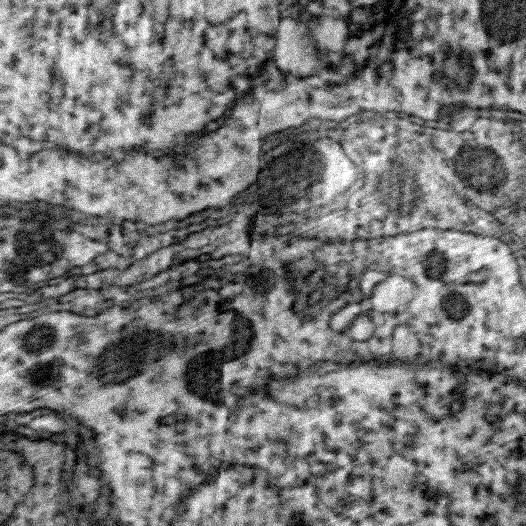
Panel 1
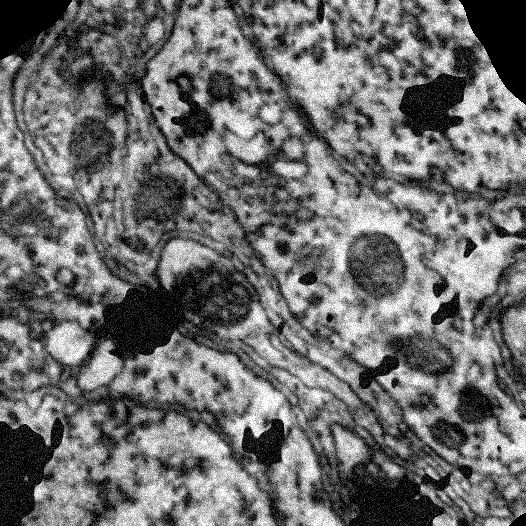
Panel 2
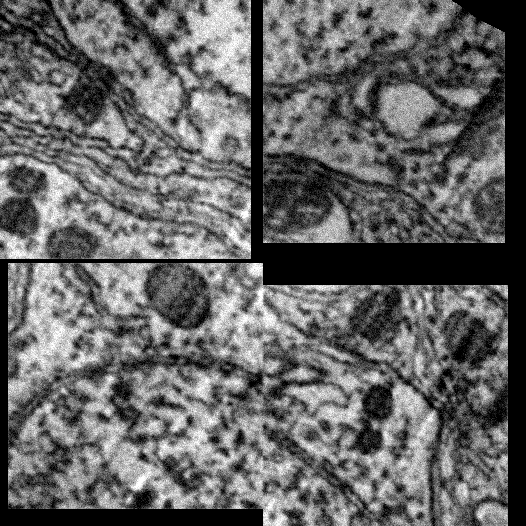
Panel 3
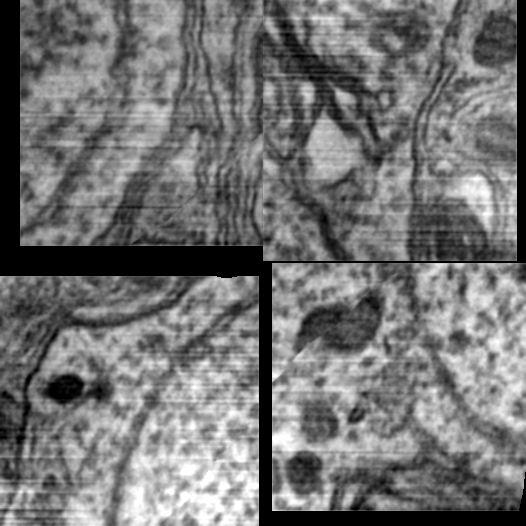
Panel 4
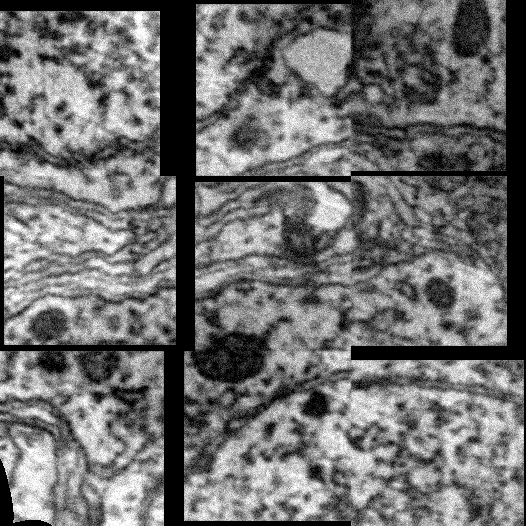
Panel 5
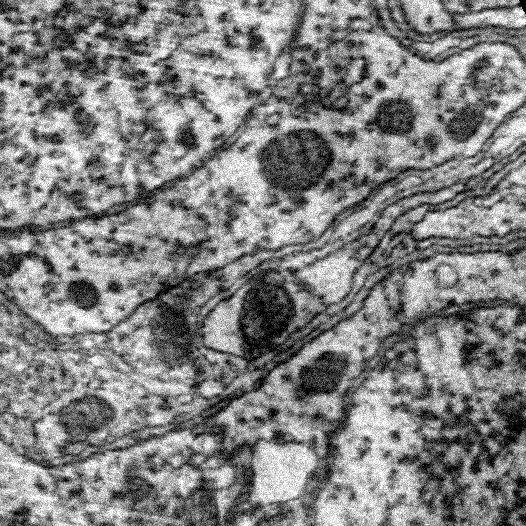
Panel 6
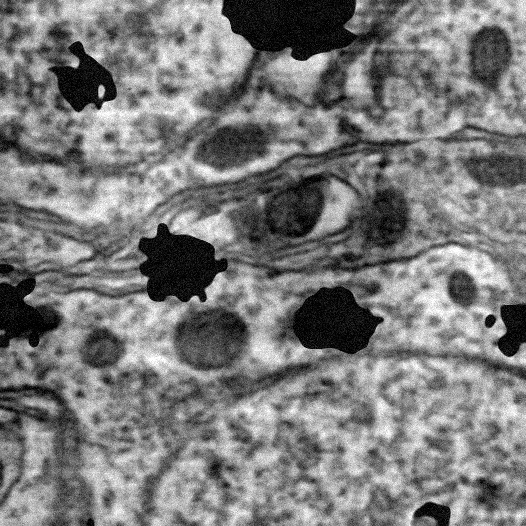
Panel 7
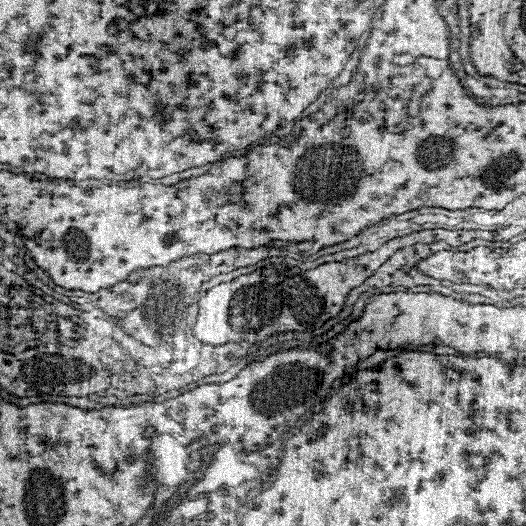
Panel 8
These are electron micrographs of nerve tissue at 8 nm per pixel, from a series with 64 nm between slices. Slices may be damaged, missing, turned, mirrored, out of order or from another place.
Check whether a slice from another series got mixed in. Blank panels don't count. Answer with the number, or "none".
none

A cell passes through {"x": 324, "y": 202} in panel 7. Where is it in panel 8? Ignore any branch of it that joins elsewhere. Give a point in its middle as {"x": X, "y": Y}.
{"x": 276, "y": 298}

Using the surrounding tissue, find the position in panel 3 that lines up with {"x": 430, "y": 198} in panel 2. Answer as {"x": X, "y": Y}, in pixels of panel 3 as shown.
{"x": 124, "y": 359}

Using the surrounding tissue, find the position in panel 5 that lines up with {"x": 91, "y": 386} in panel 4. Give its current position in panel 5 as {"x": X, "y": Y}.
{"x": 448, "y": 315}

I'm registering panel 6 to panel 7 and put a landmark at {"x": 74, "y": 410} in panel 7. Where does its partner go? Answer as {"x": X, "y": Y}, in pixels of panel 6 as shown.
{"x": 404, "y": 48}

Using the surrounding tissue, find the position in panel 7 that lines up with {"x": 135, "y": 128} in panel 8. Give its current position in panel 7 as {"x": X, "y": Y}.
{"x": 394, "y": 402}

